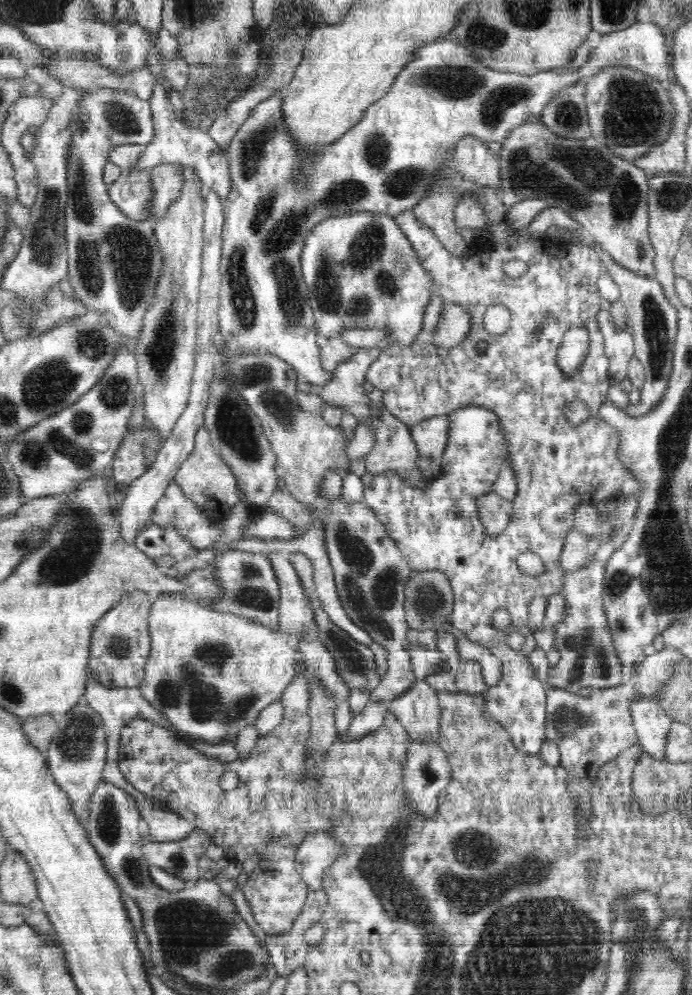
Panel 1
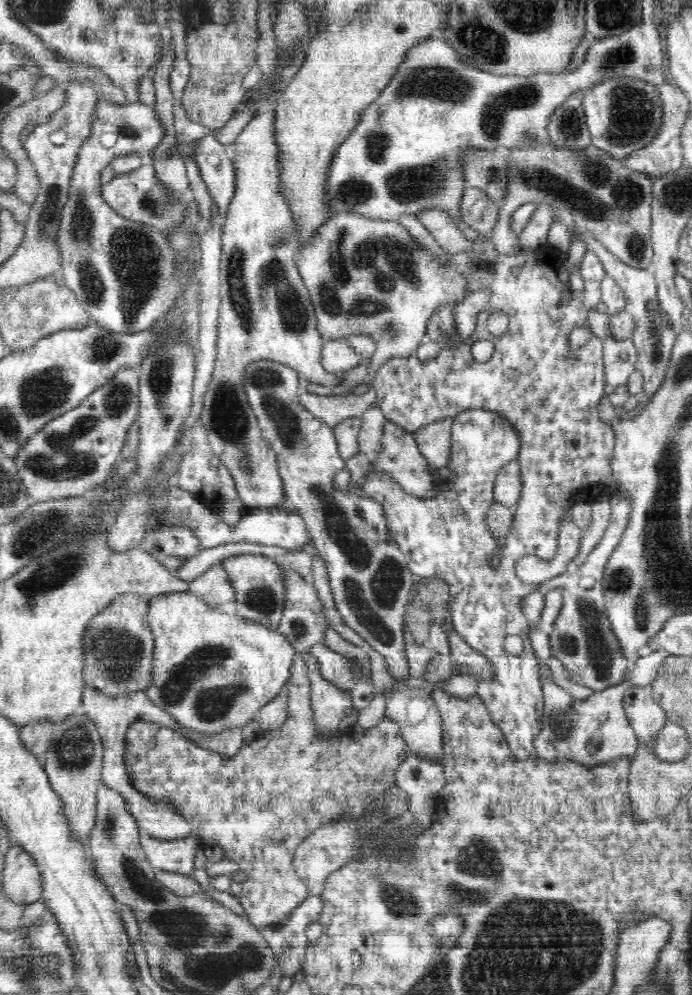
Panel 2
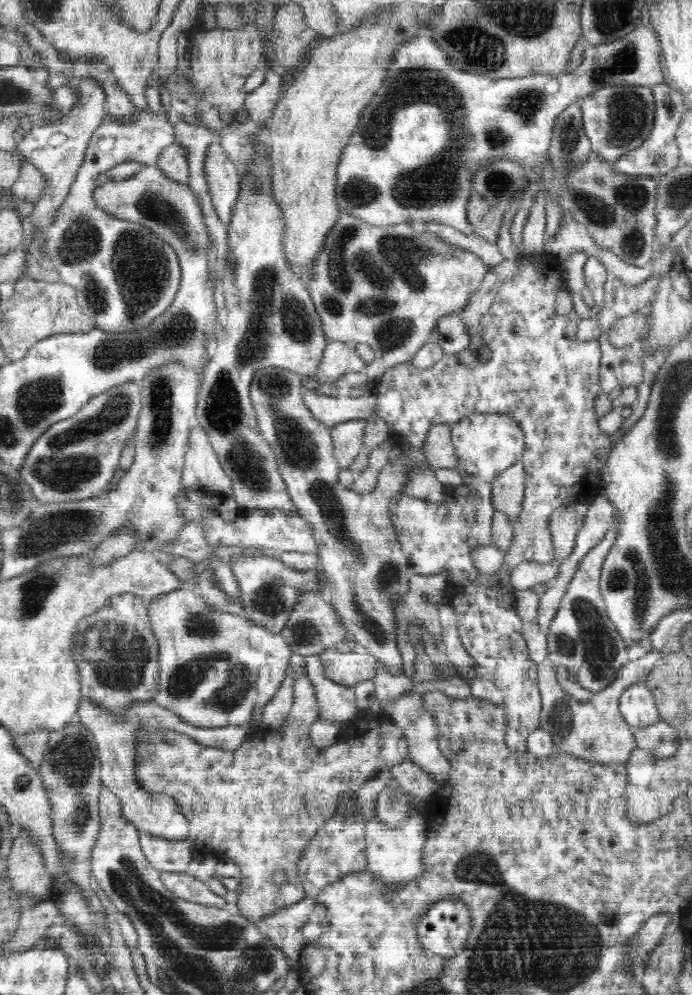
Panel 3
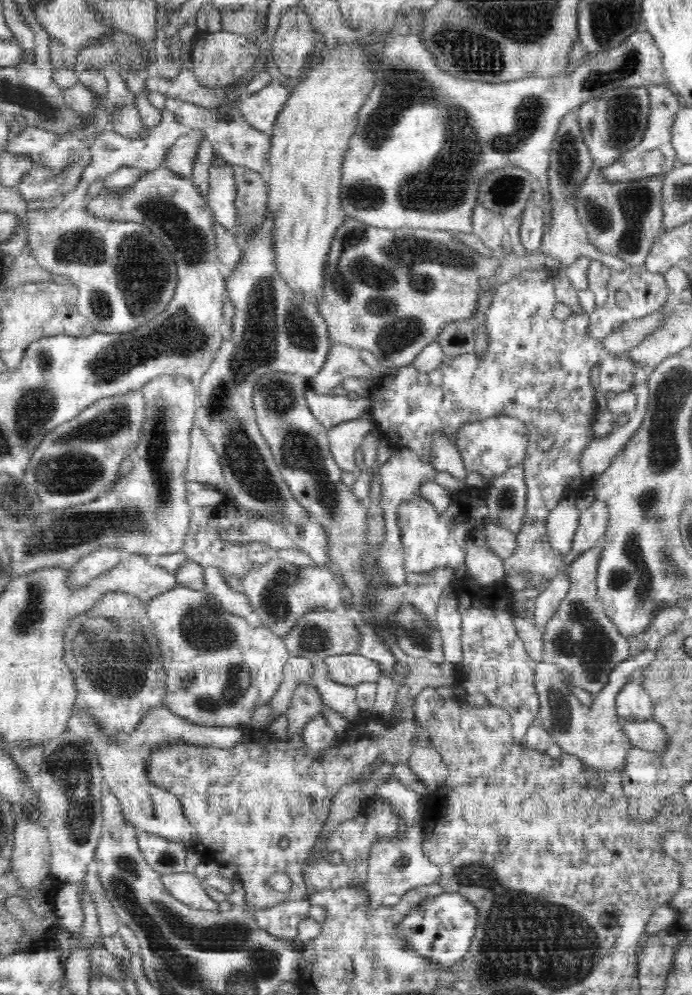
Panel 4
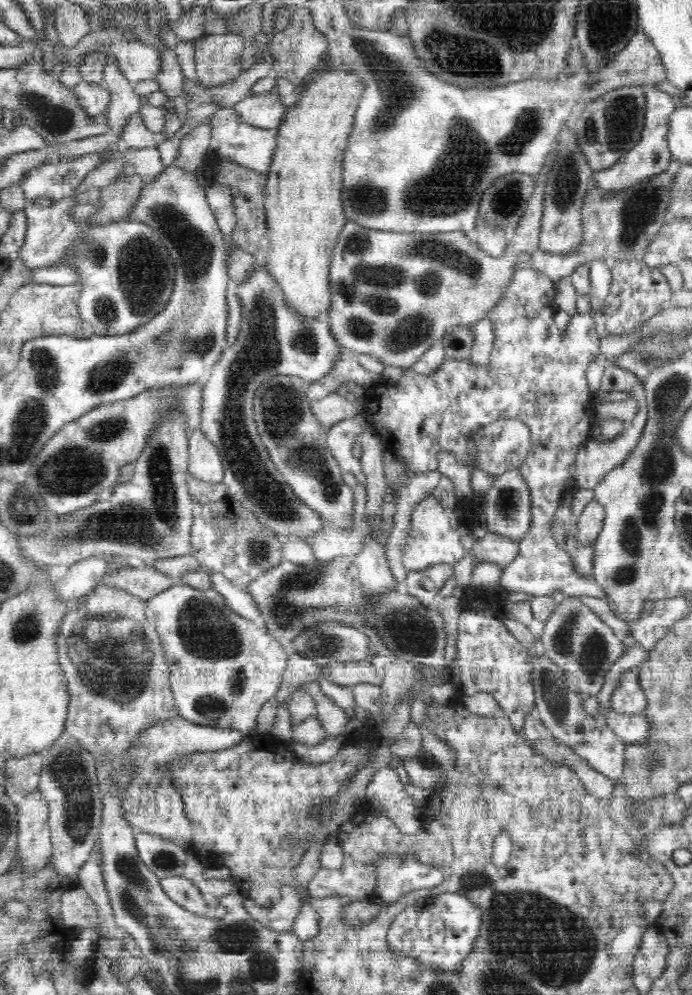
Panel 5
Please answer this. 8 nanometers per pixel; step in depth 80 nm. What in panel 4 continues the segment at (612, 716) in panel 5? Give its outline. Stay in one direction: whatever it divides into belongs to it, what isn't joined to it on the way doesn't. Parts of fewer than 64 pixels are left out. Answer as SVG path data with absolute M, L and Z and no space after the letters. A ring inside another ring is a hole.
M619 718L622 733L628 735L632 747L638 747L647 751L664 752L667 749L667 737L654 719L630 720Z

